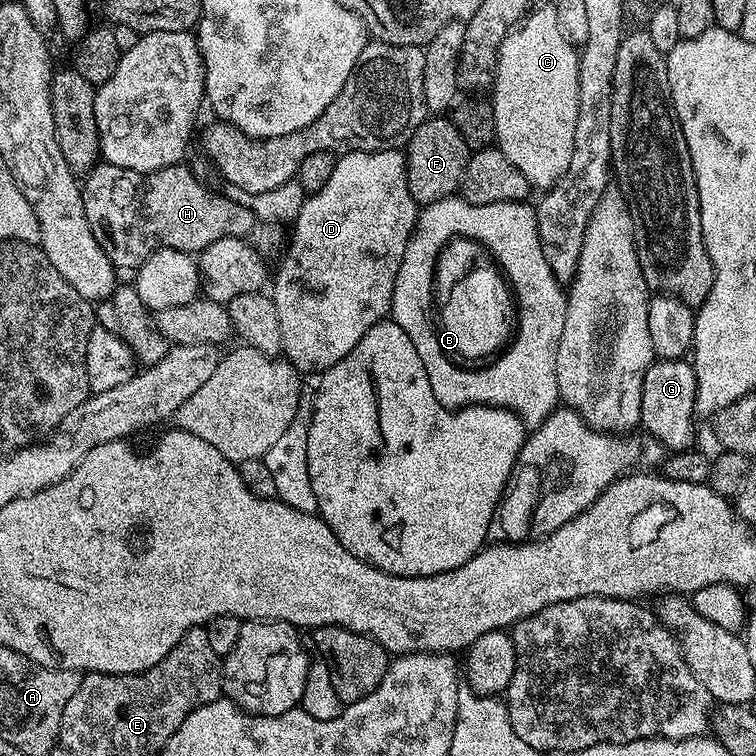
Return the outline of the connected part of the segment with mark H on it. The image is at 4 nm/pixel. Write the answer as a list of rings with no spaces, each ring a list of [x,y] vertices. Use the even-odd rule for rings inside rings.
[[[98,162],[82,180],[80,193],[82,206],[86,210],[86,222],[90,222],[90,230],[94,238],[98,238],[98,246],[110,258],[110,262],[118,270],[135,270],[140,267],[150,254],[160,248],[173,248],[189,254],[199,254],[210,242],[218,238],[233,236],[246,240],[257,252],[269,254],[276,247],[283,245],[286,236],[280,233],[281,225],[276,222],[263,224],[261,217],[253,212],[247,203],[239,204],[228,196],[219,196],[211,192],[190,169],[184,168],[183,163],[166,166],[157,172],[135,172],[122,166],[114,166],[107,162]]]

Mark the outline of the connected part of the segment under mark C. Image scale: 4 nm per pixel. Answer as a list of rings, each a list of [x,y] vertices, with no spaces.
[[[541,6],[528,13],[511,32],[507,38],[500,44],[500,53],[496,55],[496,74],[492,78],[490,85],[490,103],[494,110],[494,118],[496,119],[496,144],[500,152],[506,154],[506,158],[510,158],[510,162],[514,162],[514,166],[518,166],[518,170],[522,170],[522,174],[526,174],[529,185],[533,189],[547,190],[553,188],[558,180],[562,178],[562,174],[566,174],[566,166],[570,166],[570,154],[574,154],[574,122],[578,118],[578,66],[580,65],[580,54],[577,45],[568,39],[567,31],[561,24],[562,16],[555,12],[552,8]]]

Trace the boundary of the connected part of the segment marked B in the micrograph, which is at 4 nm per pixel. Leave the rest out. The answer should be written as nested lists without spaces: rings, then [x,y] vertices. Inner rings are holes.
[[[449,198],[425,204],[419,209],[416,229],[408,239],[402,266],[398,266],[390,316],[398,326],[402,326],[402,330],[406,330],[410,342],[414,342],[414,350],[418,350],[418,358],[422,358],[426,378],[430,378],[430,390],[434,390],[434,398],[438,398],[442,406],[453,410],[470,404],[509,408],[529,429],[537,428],[558,407],[560,400],[556,359],[558,342],[562,342],[562,326],[566,326],[567,309],[568,297],[560,281],[554,278],[550,262],[546,262],[538,234],[536,209],[531,203],[511,200],[471,204],[462,198]],[[456,232],[484,238],[484,242],[492,246],[492,252],[506,266],[518,296],[504,296],[494,274],[478,272],[478,292],[476,282],[466,280],[460,286],[450,286],[444,302],[428,304],[428,300],[432,300],[428,286],[434,254],[438,246],[442,246],[444,238],[450,238],[450,234]]]

